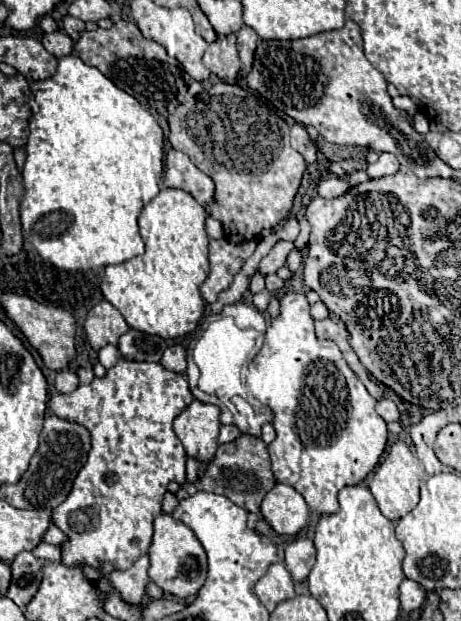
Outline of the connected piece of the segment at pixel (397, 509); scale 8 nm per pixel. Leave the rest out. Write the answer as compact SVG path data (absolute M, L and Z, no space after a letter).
M395 442L389 448L383 462L375 468L373 480L369 484L369 490L375 496L375 500L379 504L379 510L383 512L385 518L389 518L391 522L397 522L401 516L405 516L407 512L411 512L417 506L417 502L419 502L419 484L421 484L423 476L425 476L425 470L421 466L421 460L411 454L411 450L405 442Z

